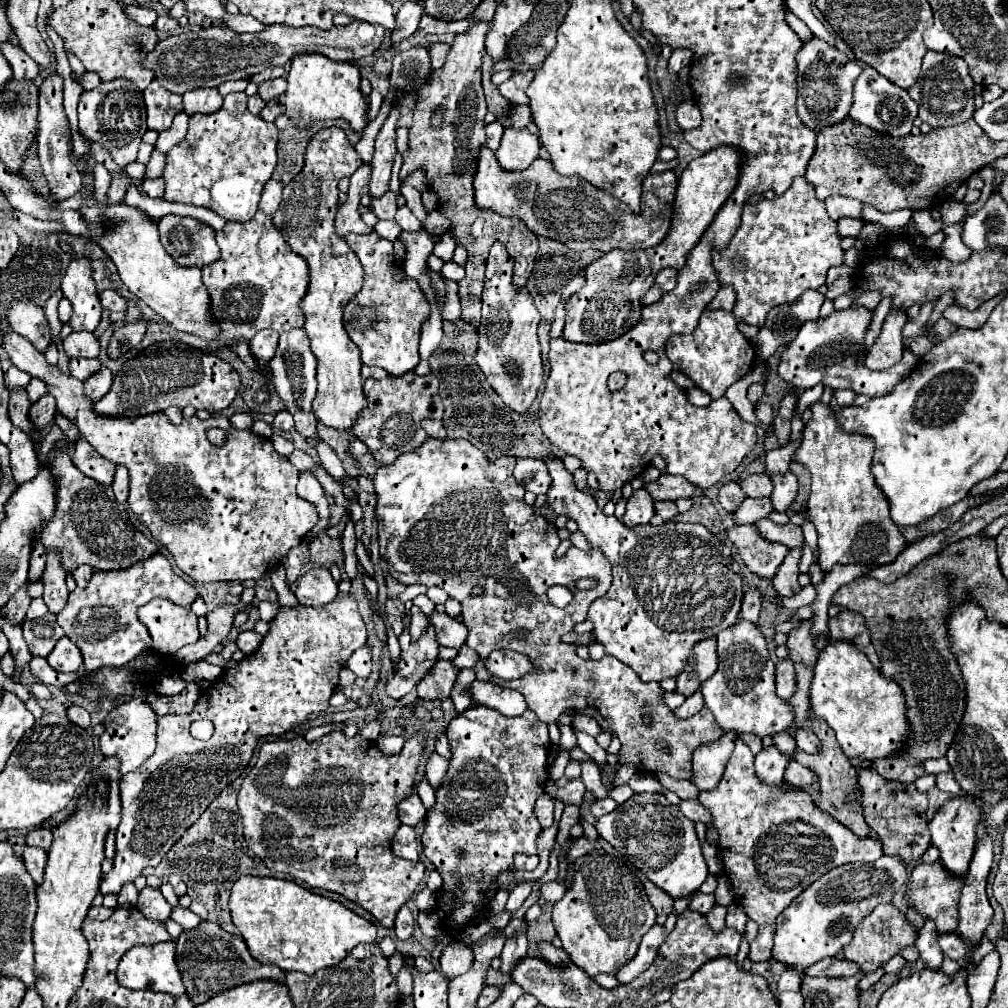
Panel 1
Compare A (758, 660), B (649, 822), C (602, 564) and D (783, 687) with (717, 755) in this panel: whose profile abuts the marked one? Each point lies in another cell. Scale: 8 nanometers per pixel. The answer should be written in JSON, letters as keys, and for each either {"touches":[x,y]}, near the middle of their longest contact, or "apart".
{"A":{"touches":[731,730]},"B":"apart","C":{"touches":[696,749]},"D":"apart"}

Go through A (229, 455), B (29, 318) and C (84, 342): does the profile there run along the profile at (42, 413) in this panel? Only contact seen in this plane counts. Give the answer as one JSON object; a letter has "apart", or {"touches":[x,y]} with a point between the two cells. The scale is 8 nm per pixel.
{"A":{"touches":[54,399]},"B":"apart","C":"apart"}

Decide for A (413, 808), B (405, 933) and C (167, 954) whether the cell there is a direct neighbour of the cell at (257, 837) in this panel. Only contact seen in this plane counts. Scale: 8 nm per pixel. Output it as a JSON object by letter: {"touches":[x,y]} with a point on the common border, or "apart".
{"A":{"touches":[398,802]},"B":{"touches":[396,914]},"C":"apart"}

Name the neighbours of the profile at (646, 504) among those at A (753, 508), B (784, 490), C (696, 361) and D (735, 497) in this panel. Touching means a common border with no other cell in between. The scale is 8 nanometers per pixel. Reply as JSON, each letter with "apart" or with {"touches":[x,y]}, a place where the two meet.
{"A":"apart","B":"apart","C":"apart","D":"apart"}

